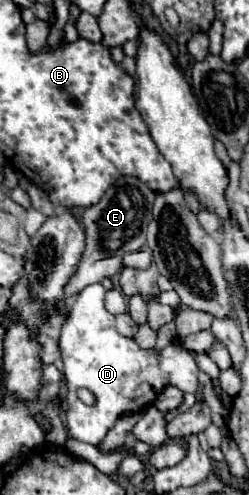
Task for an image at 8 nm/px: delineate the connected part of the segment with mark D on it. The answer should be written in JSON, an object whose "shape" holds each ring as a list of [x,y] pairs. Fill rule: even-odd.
{"shape":[[[94,283],[94,285],[86,285],[70,303],[70,313],[62,325],[62,335],[60,335],[60,353],[62,353],[62,371],[64,377],[68,381],[68,399],[66,399],[66,433],[70,439],[76,441],[84,441],[90,445],[100,445],[104,441],[104,435],[114,427],[116,419],[124,413],[138,413],[146,407],[150,407],[156,399],[156,395],[168,387],[174,385],[178,389],[182,389],[184,393],[196,393],[198,389],[198,367],[194,363],[194,359],[186,353],[180,351],[176,345],[168,345],[166,349],[162,349],[160,353],[144,351],[136,345],[134,339],[122,337],[116,331],[114,325],[114,315],[108,313],[104,309],[104,287],[102,283]],[[78,387],[86,387],[88,391],[92,391],[96,403],[94,405],[84,405],[78,397],[76,397],[76,389]]]}

